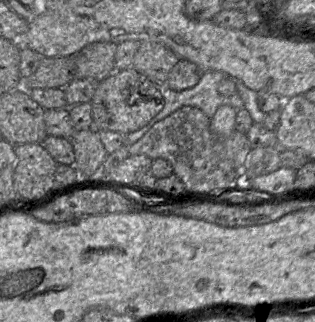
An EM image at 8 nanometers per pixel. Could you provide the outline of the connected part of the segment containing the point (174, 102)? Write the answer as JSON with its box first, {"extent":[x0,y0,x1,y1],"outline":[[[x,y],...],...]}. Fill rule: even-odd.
{"extent":[126,71,244,146],"outline":[[[207,71],[194,87],[183,91],[174,91],[163,85],[165,100],[163,109],[146,126],[126,134],[126,146],[139,141],[157,122],[185,106],[200,109],[210,119],[221,105],[229,105],[236,110],[244,108],[238,92],[232,96],[223,96],[219,93],[218,85],[226,76],[223,72]]]}

